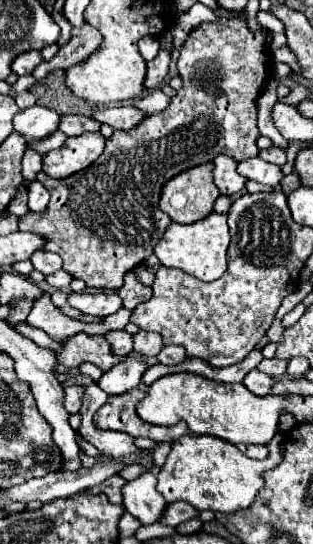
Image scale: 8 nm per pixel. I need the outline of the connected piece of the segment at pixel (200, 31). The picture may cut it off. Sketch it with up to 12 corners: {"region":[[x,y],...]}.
{"region":[[245,20],[195,26],[183,88],[63,180],[19,230],[119,290],[171,224],[181,170],[259,152],[273,74]]}

